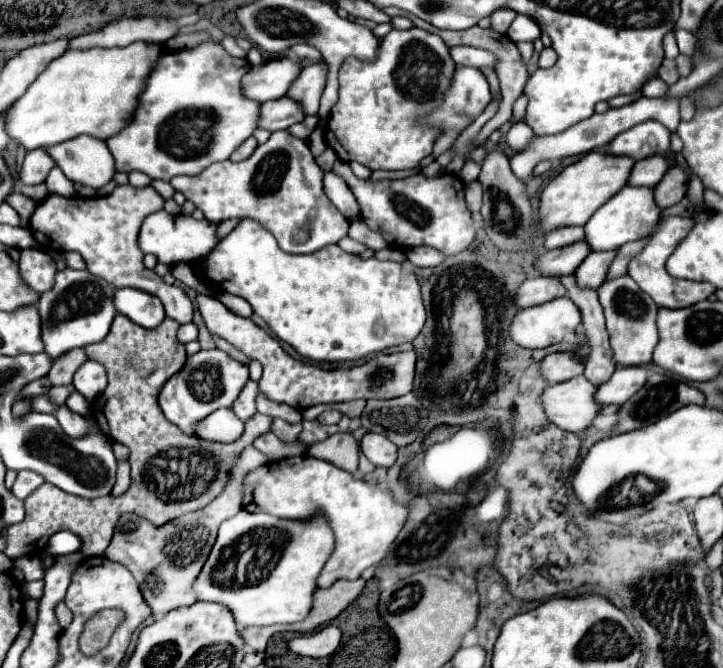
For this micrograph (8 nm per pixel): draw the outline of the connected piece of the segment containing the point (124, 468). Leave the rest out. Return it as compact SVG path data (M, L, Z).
M118 463L116 482L113 486L111 494L113 496L120 496L128 490L132 483L130 476L130 464L129 463Z

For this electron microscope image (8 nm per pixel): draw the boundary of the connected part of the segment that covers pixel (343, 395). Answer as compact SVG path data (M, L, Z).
M197 295L199 311L207 323L207 329L211 333L217 333L219 337L227 339L231 345L241 349L249 359L257 359L263 365L263 375L259 381L259 391L277 403L291 405L295 409L307 409L319 403L341 403L341 401L353 401L353 399L389 399L389 397L401 397L413 389L415 379L415 351L405 353L393 353L393 355L375 355L371 361L349 367L349 369L321 369L311 363L303 363L299 359L289 357L277 339L269 337L267 331L263 331L259 325L255 325L251 319L243 319L235 313L231 313L217 297L205 297Z

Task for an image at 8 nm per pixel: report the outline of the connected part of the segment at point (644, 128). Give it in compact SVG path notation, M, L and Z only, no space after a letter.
M649 121L619 133L609 143L609 151L613 155L629 155L635 159L645 159L653 153L669 151L669 137L671 137L669 129L657 125L655 121Z

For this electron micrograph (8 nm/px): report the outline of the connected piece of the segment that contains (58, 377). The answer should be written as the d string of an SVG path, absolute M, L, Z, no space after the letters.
M73 349L73 353L65 353L61 361L57 361L51 371L49 379L53 385L69 385L73 381L75 371L87 361L87 355L83 349Z

